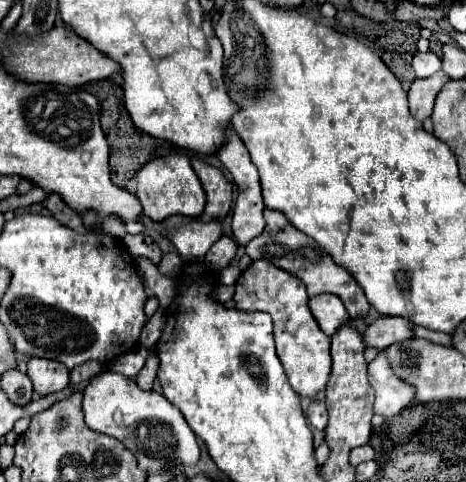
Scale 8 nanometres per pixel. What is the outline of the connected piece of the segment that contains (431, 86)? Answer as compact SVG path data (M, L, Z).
M436 73L428 79L414 79L410 89L408 89L408 101L410 101L410 113L418 119L424 121L426 117L432 115L434 99L442 85L450 81L444 73Z

